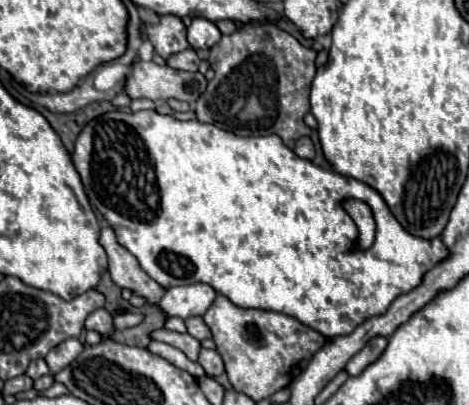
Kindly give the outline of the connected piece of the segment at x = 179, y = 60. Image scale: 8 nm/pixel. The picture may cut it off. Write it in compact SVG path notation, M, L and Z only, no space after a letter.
M185 49L181 53L175 53L167 59L167 65L173 69L181 69L181 71L197 71L199 69L201 59L197 57L197 53L193 49Z

